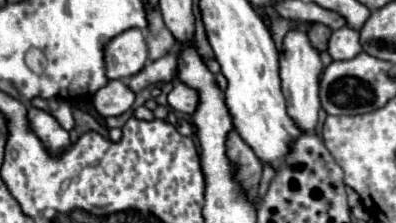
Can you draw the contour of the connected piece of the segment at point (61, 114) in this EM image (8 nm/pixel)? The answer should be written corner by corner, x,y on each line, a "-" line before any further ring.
33,98
31,100
31,106
35,108
41,108
49,114
53,114
57,118
57,122
65,128
65,130
73,130
75,126
75,120
73,120
73,108
67,100
63,98
49,98
49,100
43,100
43,98

